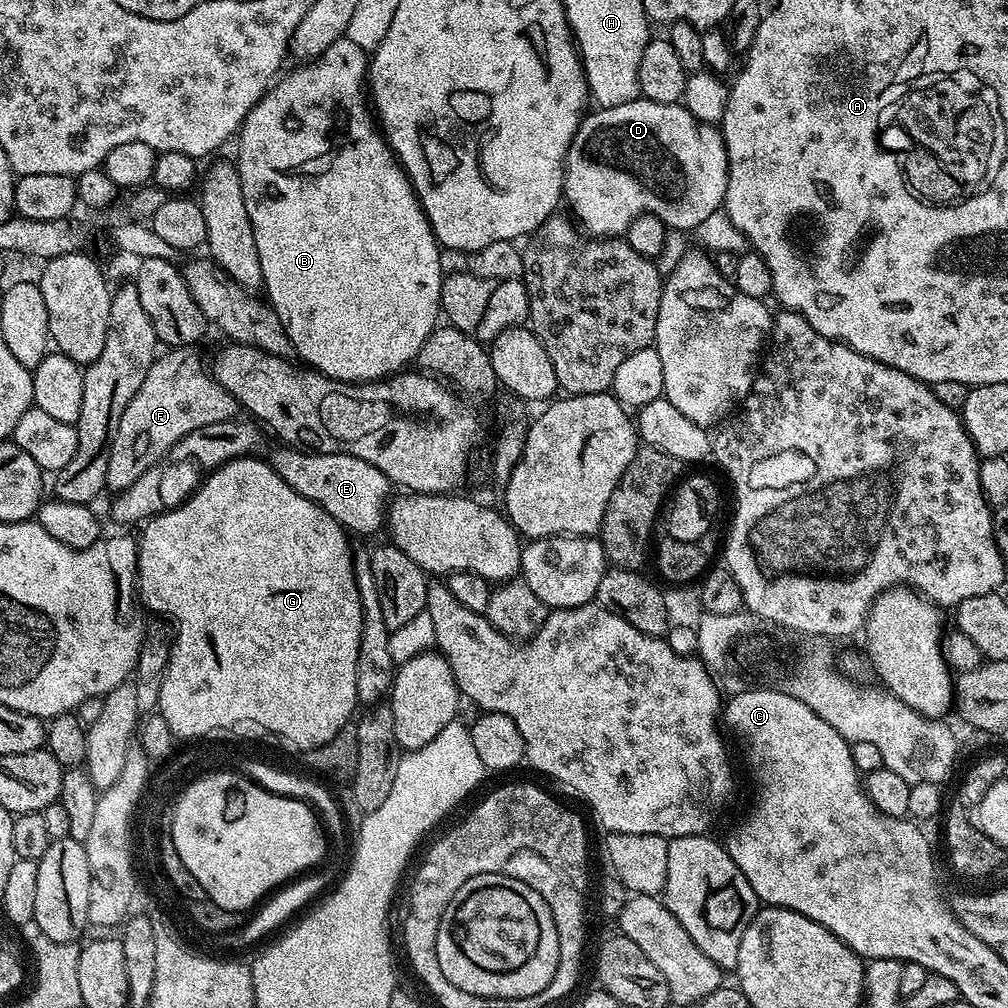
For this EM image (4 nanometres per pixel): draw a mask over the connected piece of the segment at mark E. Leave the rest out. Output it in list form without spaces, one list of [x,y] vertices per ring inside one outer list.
[[[296,446],[279,447],[273,450],[272,456],[270,455],[272,469],[295,492],[302,494],[322,510],[326,510],[326,514],[330,514],[330,518],[334,518],[349,533],[361,532],[362,535],[368,536],[371,532],[376,532],[379,528],[381,531],[385,527],[386,509],[390,503],[390,495],[388,496],[390,481],[386,478],[386,474],[382,474],[382,470],[370,466],[370,462],[366,462],[362,458],[354,458],[345,452],[314,452],[311,450],[301,450]]]

